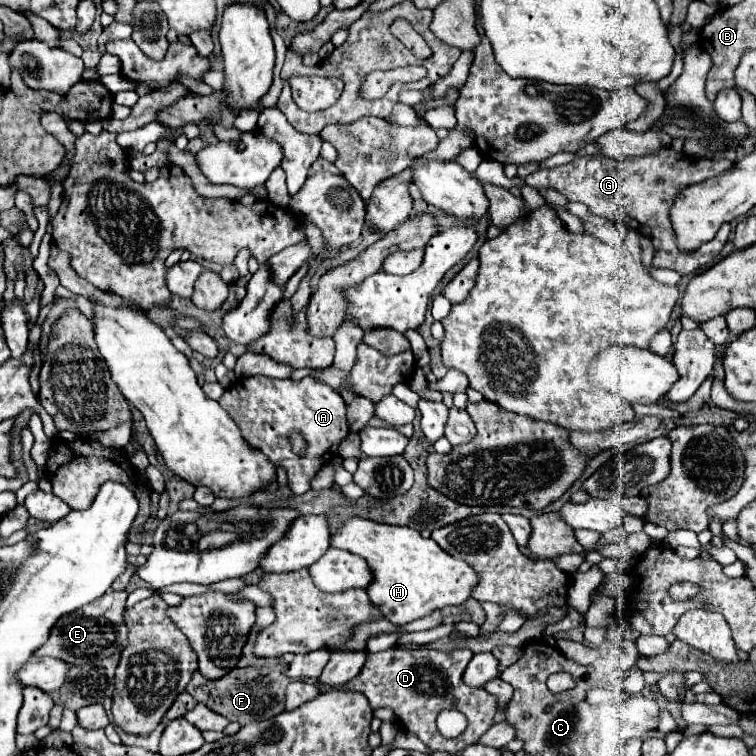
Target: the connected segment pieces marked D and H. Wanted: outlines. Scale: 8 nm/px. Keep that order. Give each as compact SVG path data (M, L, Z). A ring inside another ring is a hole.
M390 648L380 654L368 654L360 674L342 688L366 694L374 710L392 708L394 714L400 718L400 724L406 730L418 734L418 738L426 746L434 750L458 752L470 744L476 744L478 738L492 726L496 714L496 698L492 694L488 694L484 688L472 688L462 682L462 672L472 656L474 656L472 650L440 652L440 650ZM444 708L460 710L468 718L468 730L454 740L444 738L436 728L436 716Z
M350 518L344 522L342 530L336 536L332 536L332 546L358 554L368 562L370 570L374 572L374 584L370 584L370 588L366 590L370 602L382 610L386 620L398 626L424 618L434 610L442 610L444 606L460 606L470 598L472 590L478 586L478 574L474 572L474 568L470 568L470 564L448 556L432 538L422 538L420 532L412 528L378 524L366 518Z

